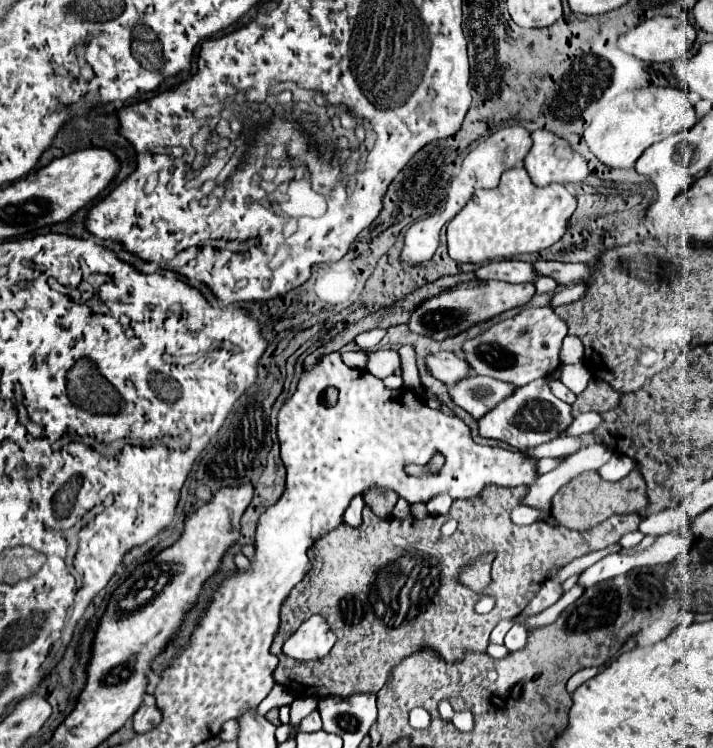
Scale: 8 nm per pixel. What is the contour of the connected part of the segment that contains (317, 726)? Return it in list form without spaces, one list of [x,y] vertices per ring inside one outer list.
[[[318,710],[305,717],[299,726],[298,732],[315,732],[321,730],[321,717]]]

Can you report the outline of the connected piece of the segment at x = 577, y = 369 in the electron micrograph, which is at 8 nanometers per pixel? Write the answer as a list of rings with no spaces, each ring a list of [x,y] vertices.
[[[575,363],[575,365],[565,365],[563,367],[563,385],[567,385],[569,389],[575,394],[582,393],[589,381],[591,381],[591,371],[583,365],[583,363]]]

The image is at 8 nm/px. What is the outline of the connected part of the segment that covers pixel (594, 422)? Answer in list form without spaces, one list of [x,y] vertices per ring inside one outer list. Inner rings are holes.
[[[595,411],[581,413],[579,417],[575,417],[571,421],[571,425],[563,431],[563,435],[581,435],[581,433],[587,433],[587,431],[595,429],[599,423],[601,423],[601,415],[599,413],[595,413]]]

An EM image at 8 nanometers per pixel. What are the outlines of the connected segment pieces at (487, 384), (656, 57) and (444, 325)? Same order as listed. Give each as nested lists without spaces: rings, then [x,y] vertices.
[[[465,377],[449,387],[449,397],[457,407],[479,419],[487,413],[487,409],[493,409],[499,401],[503,401],[511,389],[515,387],[495,381],[493,377]]]
[[[653,17],[653,19],[643,21],[635,29],[627,31],[625,35],[621,35],[619,37],[619,47],[625,53],[635,55],[641,61],[647,61],[647,63],[665,63],[665,61],[681,59],[689,51],[689,47],[695,43],[695,37],[697,37],[695,27],[689,21],[685,21],[685,19]]]
[[[477,279],[463,281],[447,291],[441,291],[437,297],[431,297],[421,305],[417,305],[417,309],[411,313],[407,321],[407,327],[413,333],[443,341],[447,337],[457,335],[459,331],[469,329],[473,323],[487,321],[507,309],[525,305],[533,297],[533,293],[535,293],[535,283],[531,281],[519,285],[511,285],[505,281],[477,281]]]

